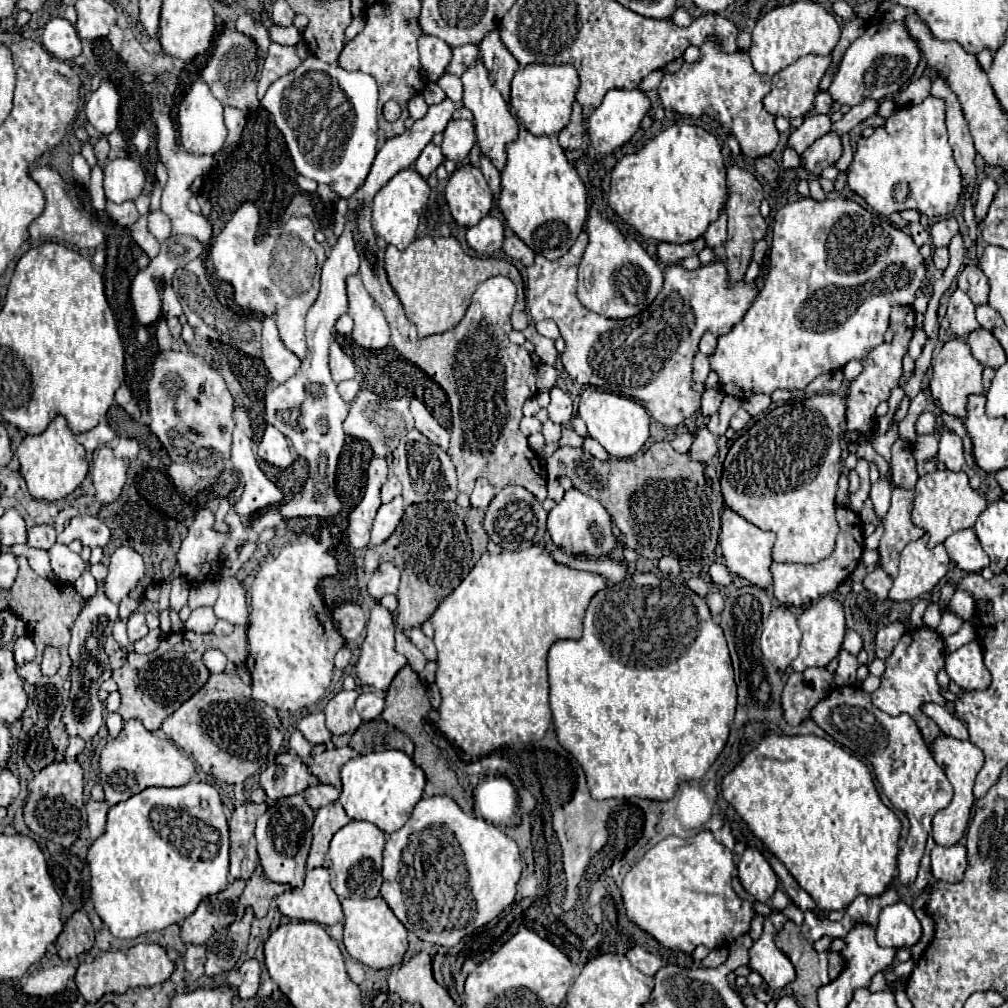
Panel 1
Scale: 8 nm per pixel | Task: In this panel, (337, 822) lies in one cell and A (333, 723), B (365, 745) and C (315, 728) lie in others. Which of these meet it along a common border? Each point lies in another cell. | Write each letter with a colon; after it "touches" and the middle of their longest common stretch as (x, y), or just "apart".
A: apart
B: apart
C: apart

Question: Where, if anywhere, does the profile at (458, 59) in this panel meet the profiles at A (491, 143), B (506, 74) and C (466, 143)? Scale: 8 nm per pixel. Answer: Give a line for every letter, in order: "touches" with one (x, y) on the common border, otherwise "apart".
A: touches (469, 65)
B: touches (478, 51)
C: apart

